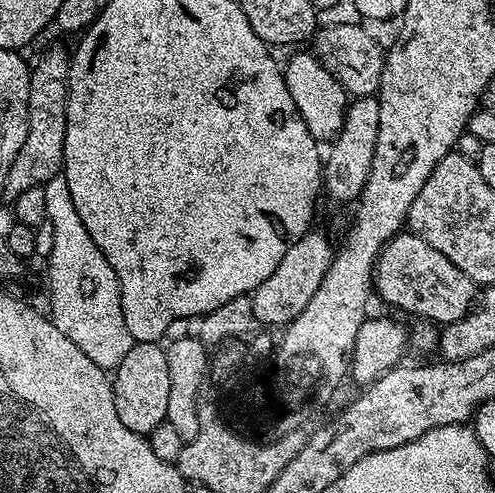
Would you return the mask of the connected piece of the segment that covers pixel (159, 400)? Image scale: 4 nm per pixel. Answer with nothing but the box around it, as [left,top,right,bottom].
[112,340,171,437]

